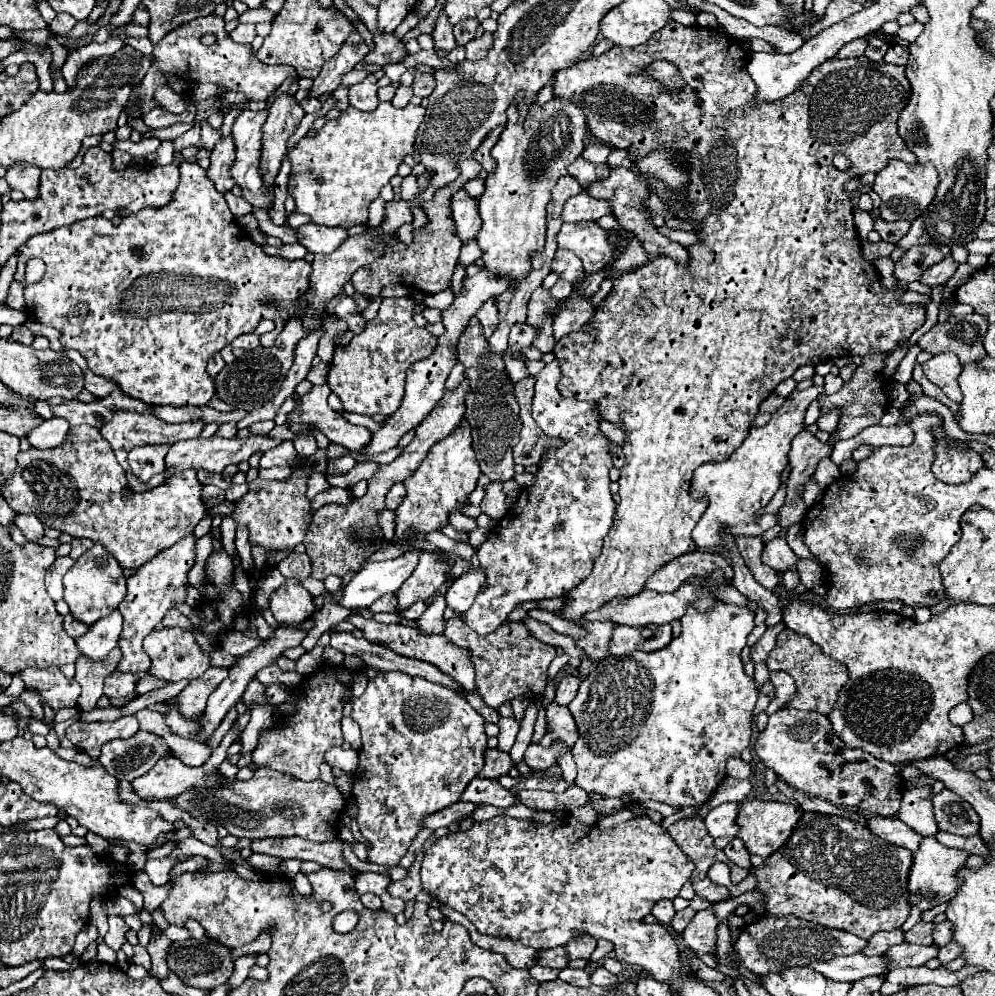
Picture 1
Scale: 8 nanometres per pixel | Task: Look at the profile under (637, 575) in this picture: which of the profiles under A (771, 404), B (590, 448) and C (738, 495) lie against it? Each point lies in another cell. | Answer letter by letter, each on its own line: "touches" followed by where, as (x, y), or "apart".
A: touches (758, 407)
B: touches (573, 397)
C: touches (706, 497)

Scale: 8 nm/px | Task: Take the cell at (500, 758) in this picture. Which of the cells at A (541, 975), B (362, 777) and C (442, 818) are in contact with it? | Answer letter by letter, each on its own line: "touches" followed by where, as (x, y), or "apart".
A: apart
B: touches (482, 762)
C: apart

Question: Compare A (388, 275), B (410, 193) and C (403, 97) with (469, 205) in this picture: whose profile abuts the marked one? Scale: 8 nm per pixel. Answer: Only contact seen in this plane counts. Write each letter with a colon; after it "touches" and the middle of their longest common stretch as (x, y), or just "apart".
A: touches (453, 219)
B: apart
C: apart

